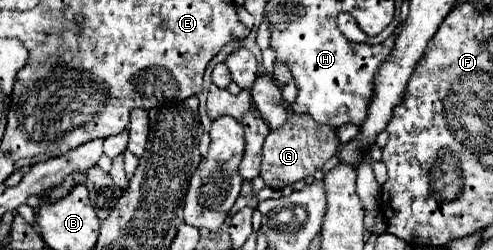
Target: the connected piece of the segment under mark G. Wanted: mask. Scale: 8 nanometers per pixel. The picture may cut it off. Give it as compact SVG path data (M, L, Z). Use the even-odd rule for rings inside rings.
M288 115L280 131L272 131L262 147L262 169L260 177L266 187L282 189L298 179L312 177L324 167L324 163L338 151L338 139L334 127L320 127L310 115Z

